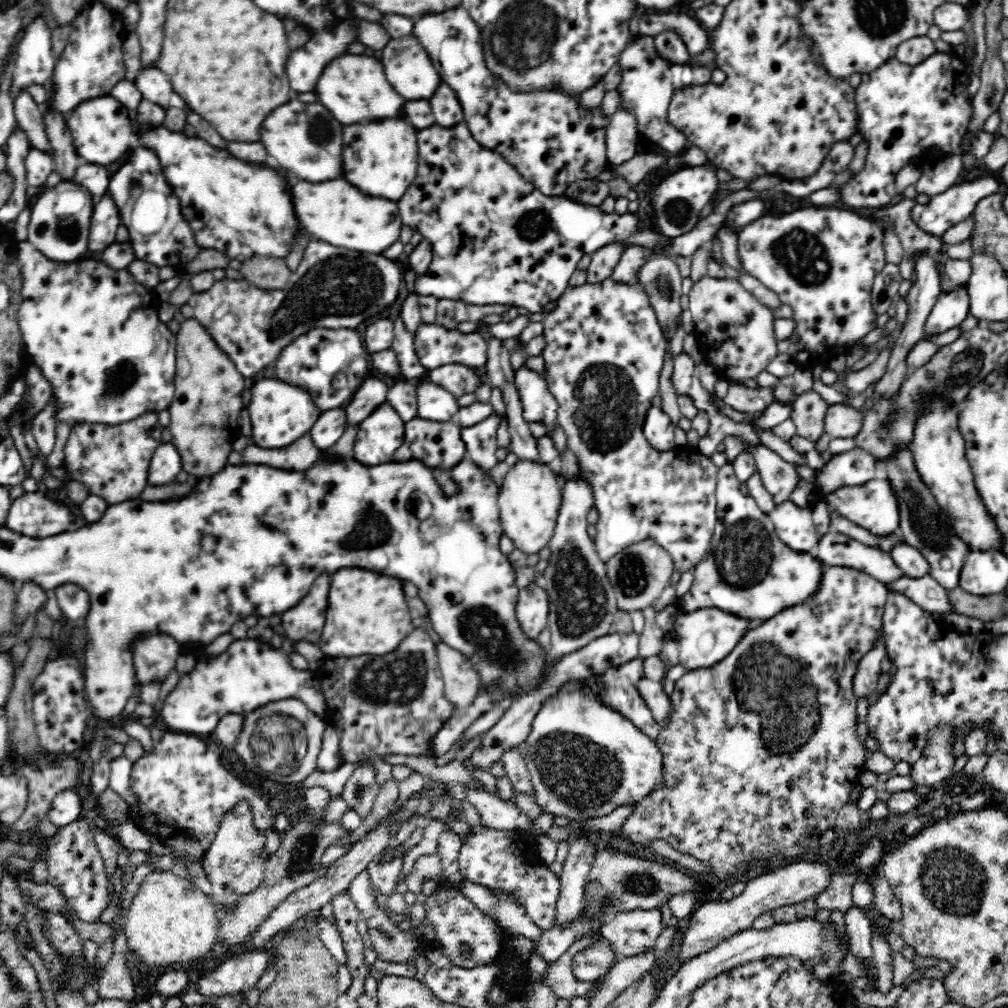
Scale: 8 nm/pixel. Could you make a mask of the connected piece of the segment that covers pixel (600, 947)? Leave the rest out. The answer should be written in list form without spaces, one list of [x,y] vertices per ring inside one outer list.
[[[607,939],[594,944],[591,948],[580,950],[572,961],[574,977],[580,982],[595,982],[614,964],[614,951]]]

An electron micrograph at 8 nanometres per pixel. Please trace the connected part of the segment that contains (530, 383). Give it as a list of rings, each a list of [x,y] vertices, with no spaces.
[[[522,365],[515,372],[515,383],[523,406],[526,422],[542,422],[550,432],[557,424],[558,403],[546,387],[546,381],[536,371]]]

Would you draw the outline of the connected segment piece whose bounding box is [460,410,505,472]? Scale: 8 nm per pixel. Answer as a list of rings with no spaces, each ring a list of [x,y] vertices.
[[[494,410],[482,422],[478,422],[474,426],[461,428],[460,437],[466,447],[466,456],[486,472],[490,472],[498,464],[496,451],[499,448],[496,441],[496,436],[498,436],[496,431],[504,423],[504,415],[502,416]]]

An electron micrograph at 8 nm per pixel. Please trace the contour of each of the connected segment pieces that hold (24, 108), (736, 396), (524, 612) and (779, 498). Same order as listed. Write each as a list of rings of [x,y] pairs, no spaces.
[[[24,90],[16,95],[13,107],[17,124],[26,133],[30,148],[40,149],[53,158],[53,146],[47,137],[40,105]]]
[[[730,384],[723,400],[725,404],[730,404],[738,412],[762,413],[769,404],[775,401],[774,389],[769,386],[752,388]]]
[[[537,583],[529,584],[519,590],[516,603],[516,618],[526,636],[537,638],[546,628],[549,615],[549,596],[544,587]]]
[[[762,444],[755,447],[745,445],[745,448],[746,453],[754,456],[757,472],[760,473],[761,481],[775,504],[788,500],[802,480],[797,467],[784,461],[776,452]]]

